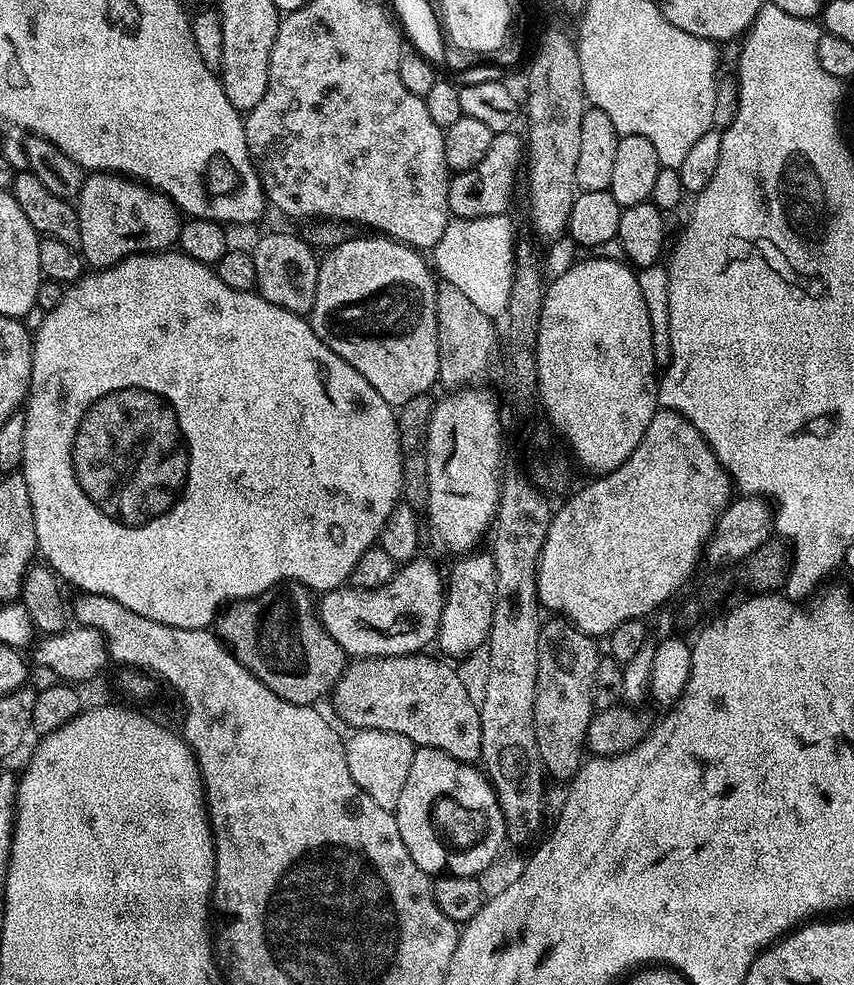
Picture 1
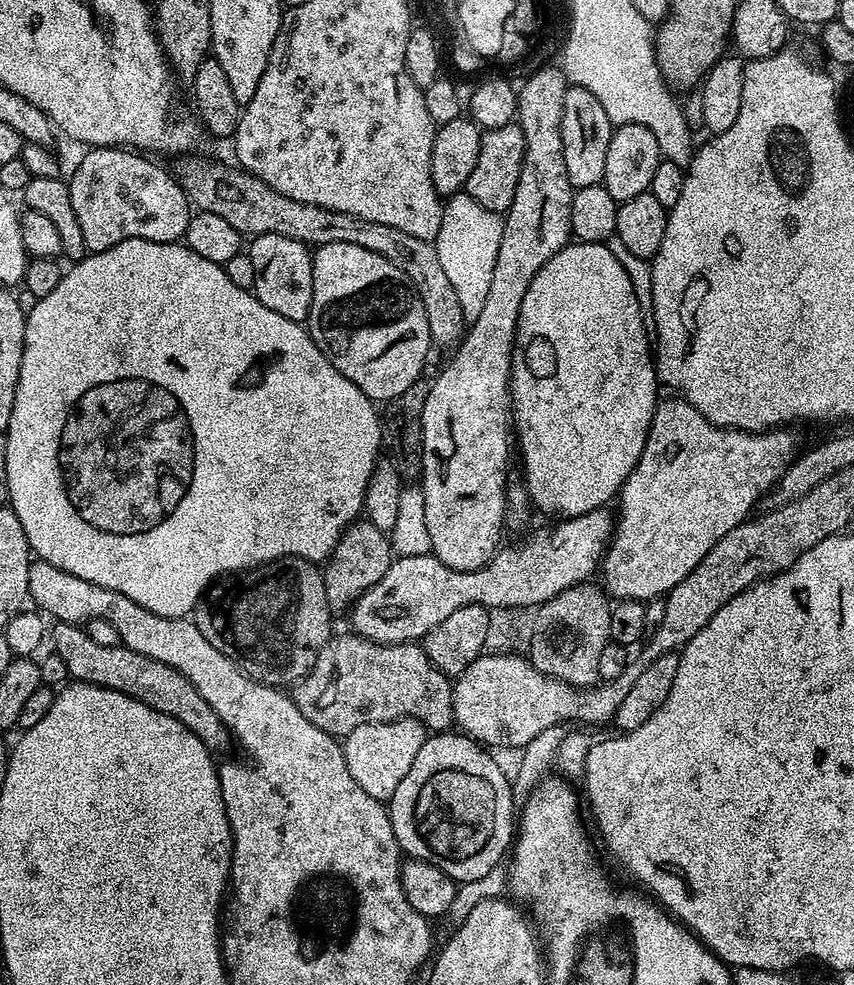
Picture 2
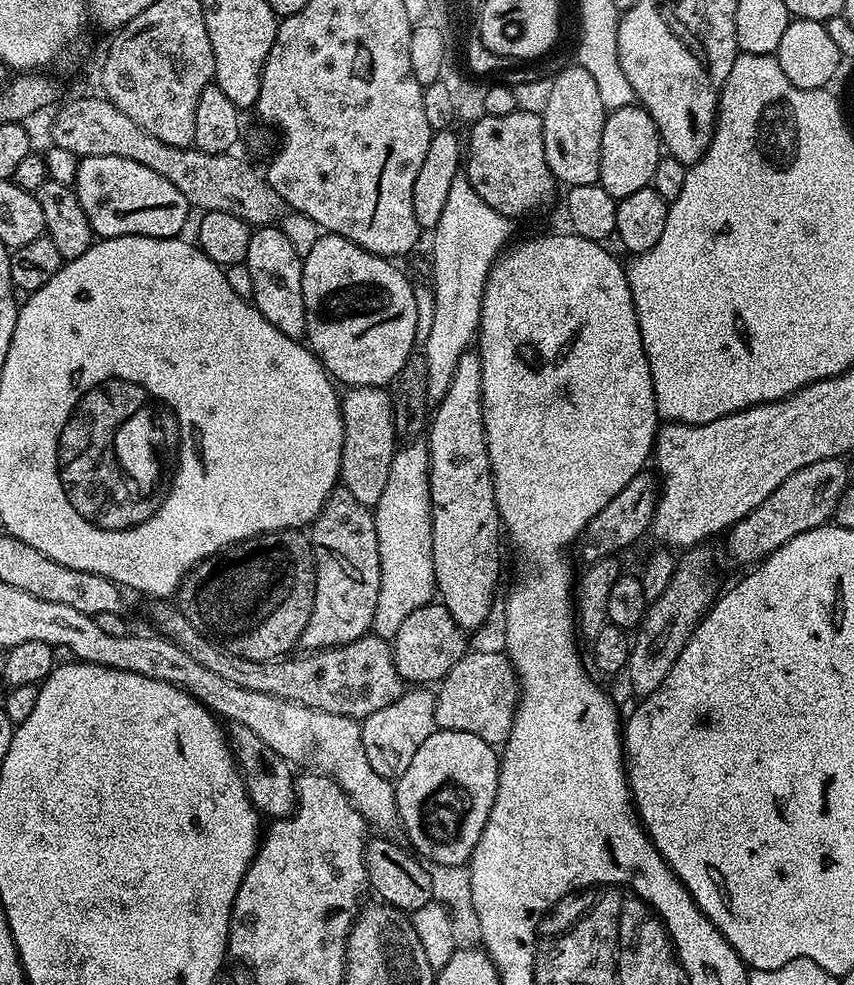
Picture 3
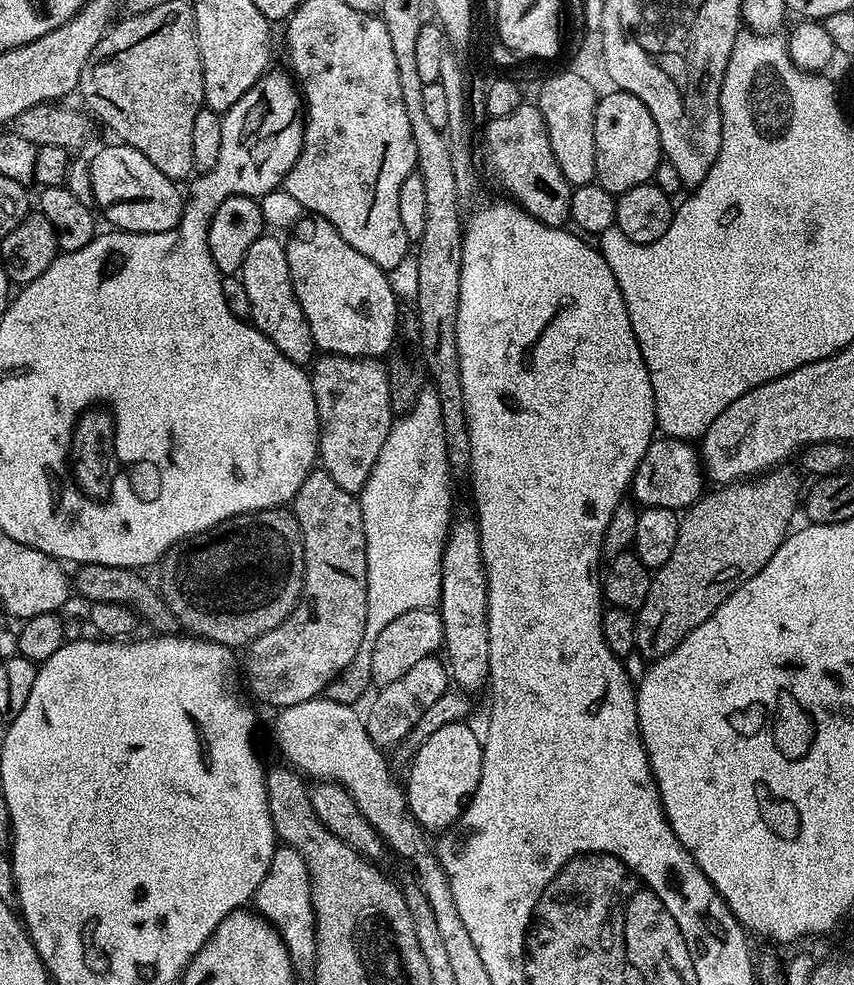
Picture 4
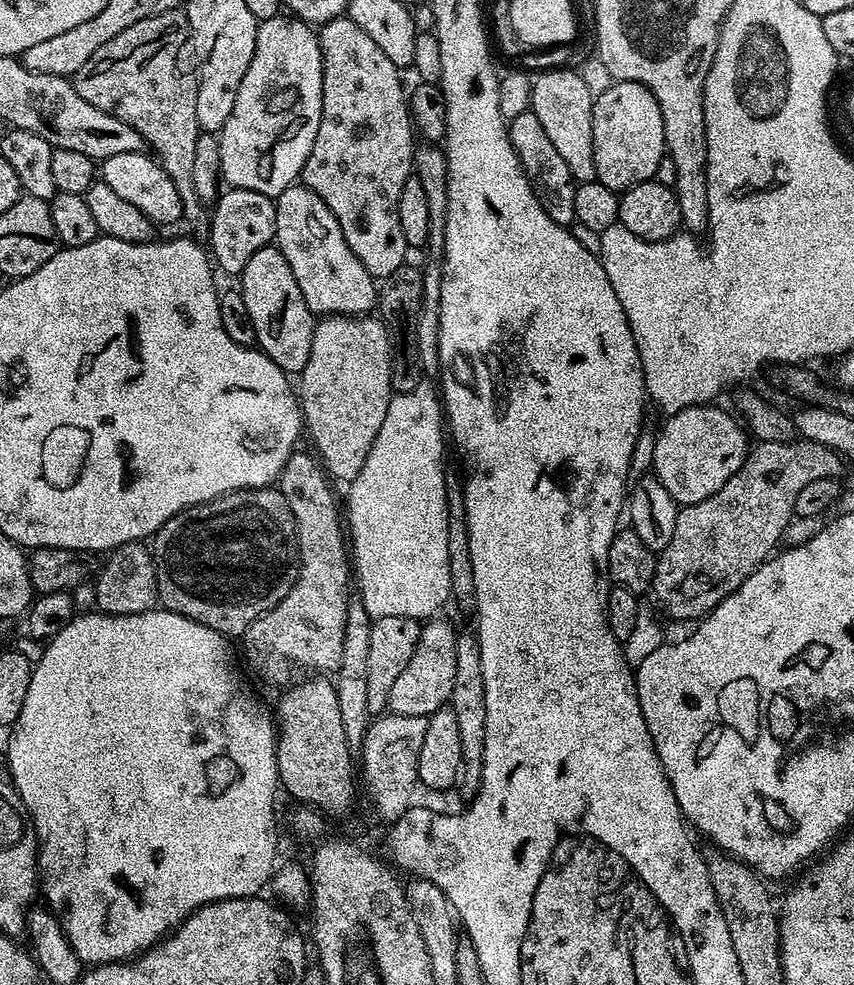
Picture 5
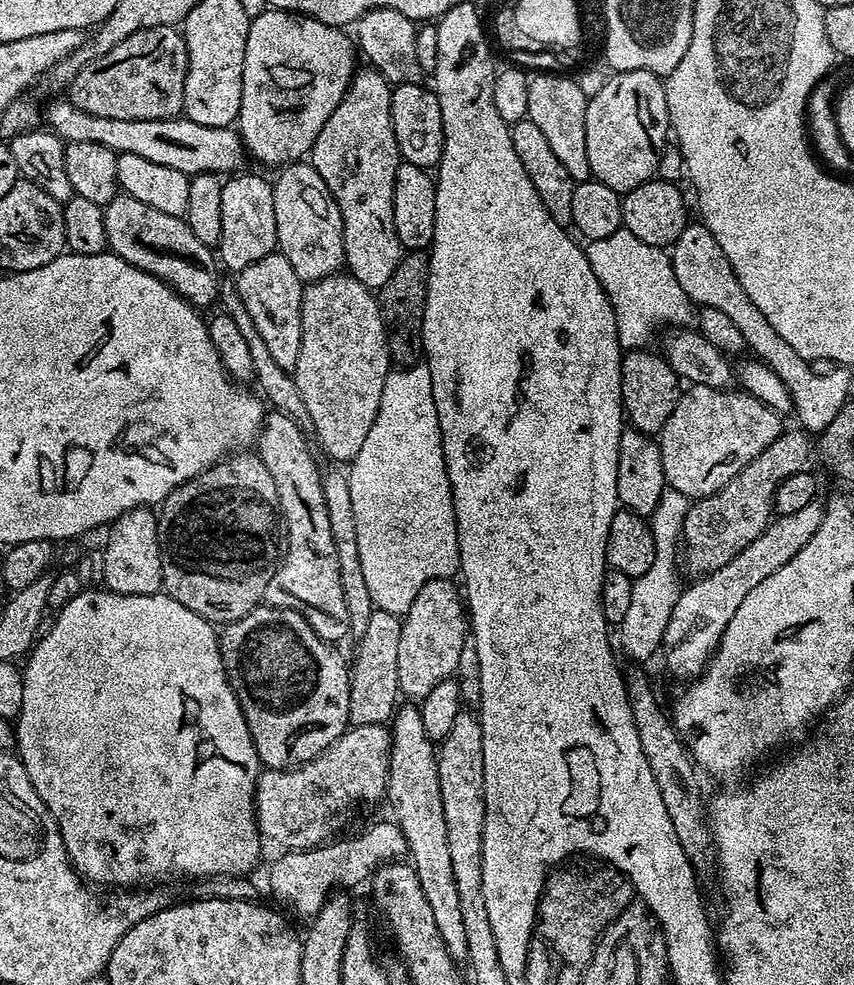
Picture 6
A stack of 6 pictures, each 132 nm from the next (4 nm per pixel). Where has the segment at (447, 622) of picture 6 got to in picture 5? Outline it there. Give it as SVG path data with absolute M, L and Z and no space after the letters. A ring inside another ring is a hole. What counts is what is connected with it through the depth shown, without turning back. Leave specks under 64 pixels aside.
M432 618L420 629L418 646L406 662L406 670L398 674L388 695L387 711L403 716L429 717L439 708L445 707L452 699L454 690L454 646L458 635L457 629L452 629L441 618Z

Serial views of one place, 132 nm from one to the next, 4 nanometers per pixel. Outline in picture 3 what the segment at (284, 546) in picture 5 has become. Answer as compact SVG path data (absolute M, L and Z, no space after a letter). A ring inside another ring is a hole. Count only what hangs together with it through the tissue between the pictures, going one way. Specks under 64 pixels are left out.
M283 528L280 532L261 532L259 536L252 536L248 540L240 540L236 544L229 544L227 548L216 552L213 556L207 556L196 564L180 583L178 589L178 607L182 614L186 614L186 618L190 618L190 622L199 632L208 640L213 640L221 648L225 648L230 654L238 654L242 658L250 658L251 660L275 660L283 657L285 654L291 653L292 647L300 644L300 636L306 630L306 622L310 622L310 614L314 606L314 594L316 593L316 562L312 559L312 542L311 539L303 531L295 528Z

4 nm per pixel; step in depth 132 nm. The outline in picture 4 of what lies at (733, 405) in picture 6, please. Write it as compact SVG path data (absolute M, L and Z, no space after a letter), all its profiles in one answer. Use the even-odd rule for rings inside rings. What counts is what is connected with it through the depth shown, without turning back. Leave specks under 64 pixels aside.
M656 438L632 476L630 496L641 509L687 510L700 499L705 491L704 484L706 485L706 476L702 471L699 451L689 441Z

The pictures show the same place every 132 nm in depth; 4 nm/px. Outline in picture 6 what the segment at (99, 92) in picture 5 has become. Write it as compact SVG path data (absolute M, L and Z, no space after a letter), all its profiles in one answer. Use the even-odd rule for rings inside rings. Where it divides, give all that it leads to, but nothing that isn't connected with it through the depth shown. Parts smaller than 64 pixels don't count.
M158 26L138 30L130 38L122 38L110 54L102 54L94 62L82 66L66 89L66 99L75 108L98 118L122 118L123 120L171 120L184 111L184 79L188 69L186 42L181 29Z

